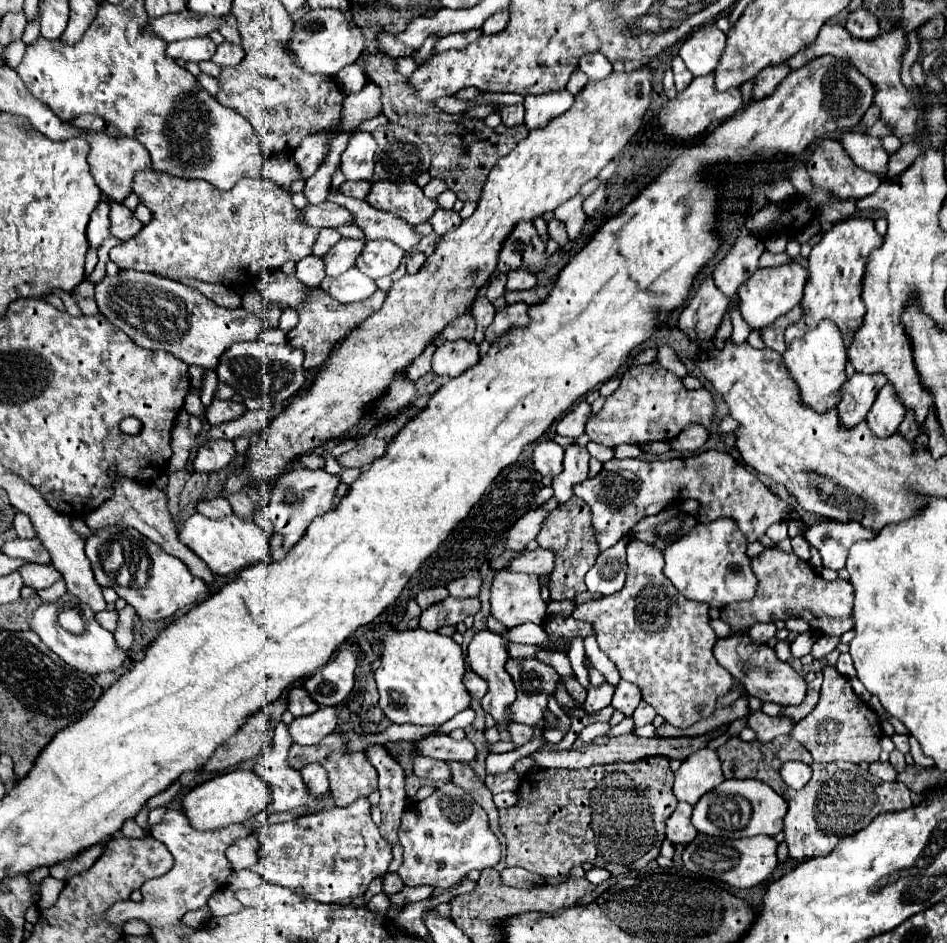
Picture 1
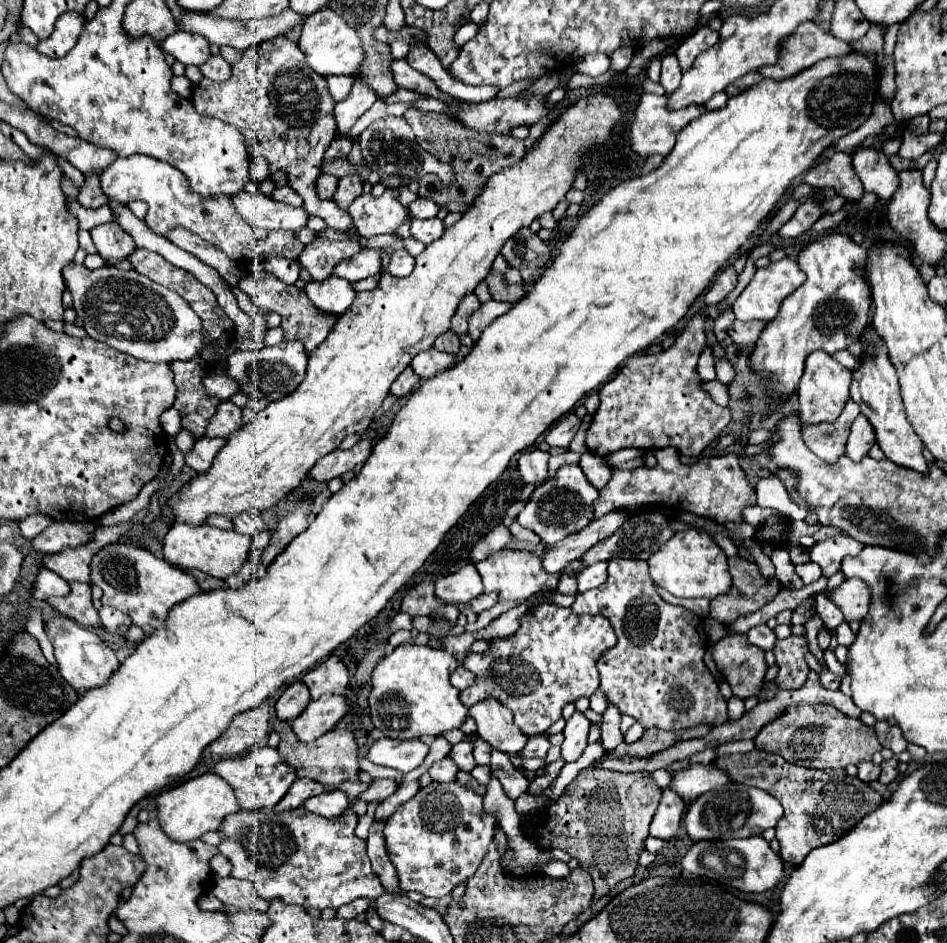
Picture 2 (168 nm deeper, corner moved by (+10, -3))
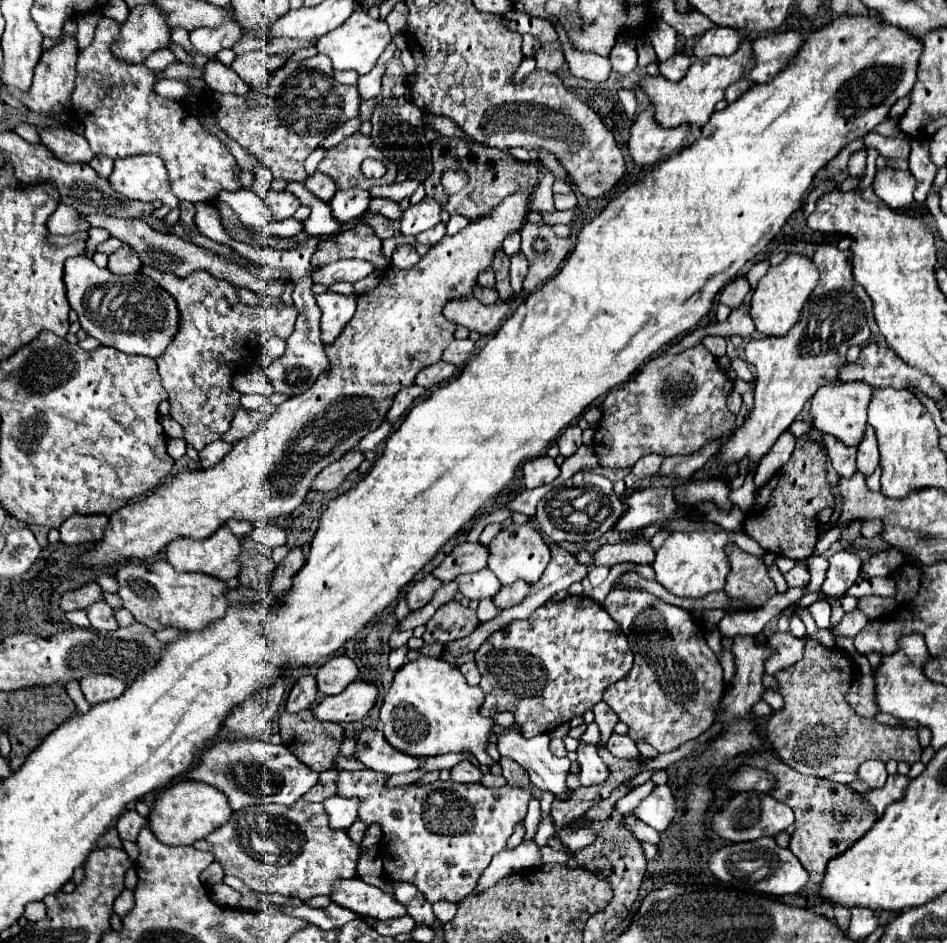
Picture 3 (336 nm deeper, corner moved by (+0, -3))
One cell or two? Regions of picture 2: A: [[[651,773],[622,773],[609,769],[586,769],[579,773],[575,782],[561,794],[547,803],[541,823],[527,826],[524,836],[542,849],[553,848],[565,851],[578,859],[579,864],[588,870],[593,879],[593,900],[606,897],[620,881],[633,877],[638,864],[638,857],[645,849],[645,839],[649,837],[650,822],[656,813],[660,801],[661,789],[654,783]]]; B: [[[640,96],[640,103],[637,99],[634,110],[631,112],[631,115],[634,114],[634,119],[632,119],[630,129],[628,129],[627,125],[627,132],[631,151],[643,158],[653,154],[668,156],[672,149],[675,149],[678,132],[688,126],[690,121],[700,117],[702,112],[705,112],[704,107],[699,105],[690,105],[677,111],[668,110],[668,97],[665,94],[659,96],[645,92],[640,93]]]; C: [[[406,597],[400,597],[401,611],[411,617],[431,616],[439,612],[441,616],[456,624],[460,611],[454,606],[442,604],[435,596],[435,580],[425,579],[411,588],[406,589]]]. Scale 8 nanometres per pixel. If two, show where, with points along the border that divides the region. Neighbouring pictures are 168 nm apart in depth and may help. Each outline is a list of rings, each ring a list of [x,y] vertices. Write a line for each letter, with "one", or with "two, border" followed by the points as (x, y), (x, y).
A: one
B: one
C: one

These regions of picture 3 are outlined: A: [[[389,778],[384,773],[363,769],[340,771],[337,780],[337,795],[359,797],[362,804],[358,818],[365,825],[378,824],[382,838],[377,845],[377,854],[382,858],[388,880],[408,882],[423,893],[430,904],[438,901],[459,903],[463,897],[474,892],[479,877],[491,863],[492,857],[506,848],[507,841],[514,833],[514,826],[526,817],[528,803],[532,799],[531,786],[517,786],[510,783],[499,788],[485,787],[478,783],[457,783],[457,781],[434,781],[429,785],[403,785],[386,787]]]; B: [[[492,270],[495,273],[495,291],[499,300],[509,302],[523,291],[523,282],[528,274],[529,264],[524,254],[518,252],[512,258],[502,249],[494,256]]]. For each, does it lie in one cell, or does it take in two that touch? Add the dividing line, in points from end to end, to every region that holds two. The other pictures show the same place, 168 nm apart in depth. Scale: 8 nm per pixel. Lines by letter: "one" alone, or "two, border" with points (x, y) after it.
A: one
B: two, border (511, 258), (509, 270), (510, 286), (516, 294)

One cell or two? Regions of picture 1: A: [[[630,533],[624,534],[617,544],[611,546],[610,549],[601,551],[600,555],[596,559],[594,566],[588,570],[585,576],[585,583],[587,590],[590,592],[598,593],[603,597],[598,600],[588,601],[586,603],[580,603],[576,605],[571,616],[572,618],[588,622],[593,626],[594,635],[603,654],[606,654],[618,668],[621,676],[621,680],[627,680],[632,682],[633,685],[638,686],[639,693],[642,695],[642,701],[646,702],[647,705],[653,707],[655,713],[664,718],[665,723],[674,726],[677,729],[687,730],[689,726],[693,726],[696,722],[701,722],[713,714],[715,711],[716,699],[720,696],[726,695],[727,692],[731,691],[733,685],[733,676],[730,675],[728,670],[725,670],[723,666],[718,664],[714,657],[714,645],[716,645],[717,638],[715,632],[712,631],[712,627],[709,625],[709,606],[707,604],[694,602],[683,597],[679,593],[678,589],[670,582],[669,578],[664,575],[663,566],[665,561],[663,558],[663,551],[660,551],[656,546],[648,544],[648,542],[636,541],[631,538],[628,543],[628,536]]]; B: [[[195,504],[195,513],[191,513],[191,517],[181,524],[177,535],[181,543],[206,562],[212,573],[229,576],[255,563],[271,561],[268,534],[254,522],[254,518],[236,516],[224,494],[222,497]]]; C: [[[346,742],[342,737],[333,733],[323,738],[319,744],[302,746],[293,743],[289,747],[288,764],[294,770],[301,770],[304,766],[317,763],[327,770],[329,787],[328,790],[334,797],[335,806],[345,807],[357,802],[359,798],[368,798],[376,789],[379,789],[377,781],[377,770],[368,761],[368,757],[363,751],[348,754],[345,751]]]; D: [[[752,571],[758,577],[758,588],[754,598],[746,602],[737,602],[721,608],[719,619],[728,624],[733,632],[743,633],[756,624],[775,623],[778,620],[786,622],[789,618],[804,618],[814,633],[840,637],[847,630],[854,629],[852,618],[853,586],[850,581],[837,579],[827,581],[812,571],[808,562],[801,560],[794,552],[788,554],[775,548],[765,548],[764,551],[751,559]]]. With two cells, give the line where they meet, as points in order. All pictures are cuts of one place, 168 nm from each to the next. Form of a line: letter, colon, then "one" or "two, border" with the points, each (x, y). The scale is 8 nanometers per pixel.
A: two, border (629, 543), (625, 547), (626, 577), (624, 583), (618, 591), (603, 596)
B: two, border (195, 513), (203, 513), (211, 518), (219, 518), (233, 513)
C: one
D: one

